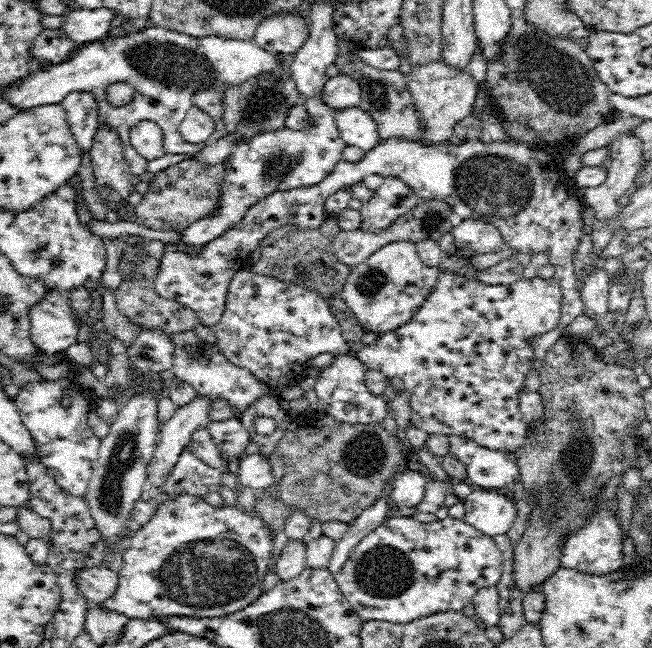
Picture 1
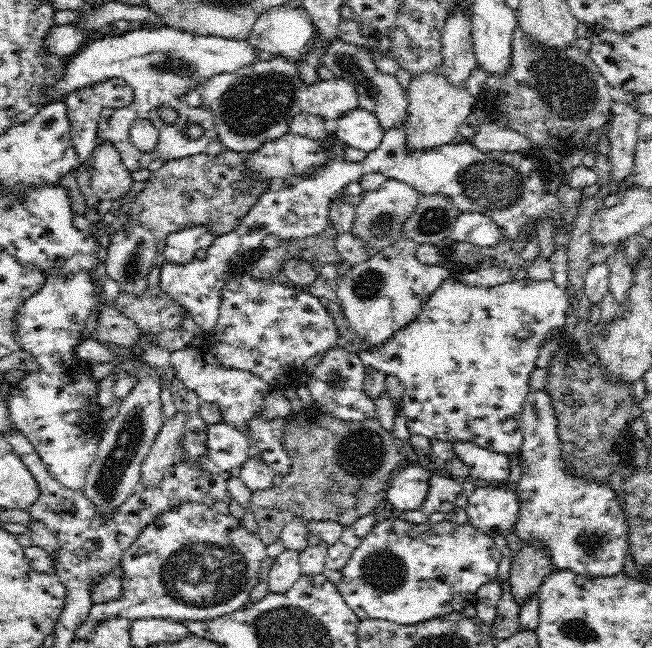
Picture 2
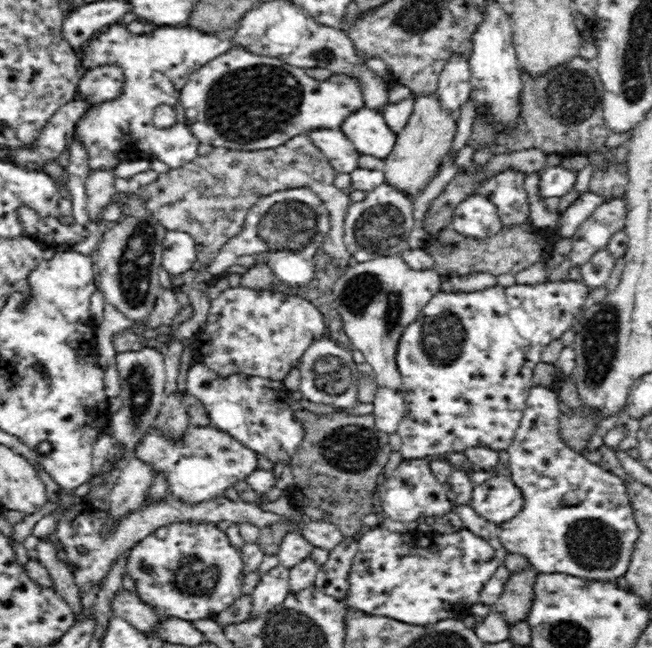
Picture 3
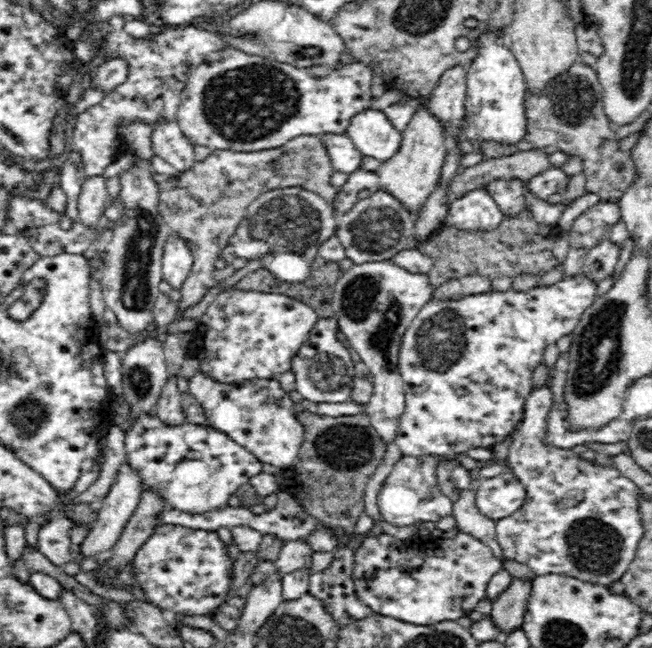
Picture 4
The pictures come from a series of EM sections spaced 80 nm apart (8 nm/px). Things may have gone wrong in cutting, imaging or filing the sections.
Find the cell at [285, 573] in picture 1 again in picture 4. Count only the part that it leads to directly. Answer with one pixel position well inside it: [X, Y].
[264, 600]

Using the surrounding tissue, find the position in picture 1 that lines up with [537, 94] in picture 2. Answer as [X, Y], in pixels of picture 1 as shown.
[537, 94]

